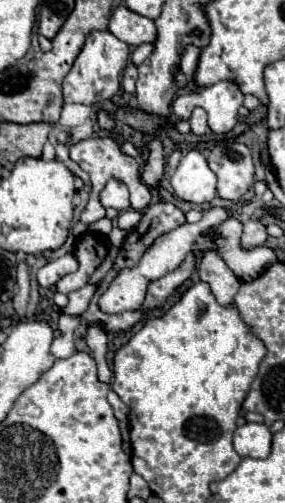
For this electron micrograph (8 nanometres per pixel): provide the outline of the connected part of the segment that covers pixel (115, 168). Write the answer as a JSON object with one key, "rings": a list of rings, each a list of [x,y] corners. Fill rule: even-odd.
{"rings":[[[101,137],[85,139],[85,141],[81,141],[81,143],[77,143],[77,145],[71,147],[71,159],[73,159],[75,163],[79,163],[79,167],[81,167],[83,171],[87,171],[89,177],[91,177],[91,197],[89,197],[87,207],[85,207],[83,213],[81,213],[81,221],[83,221],[85,225],[91,225],[91,223],[95,223],[97,219],[105,217],[105,209],[103,209],[103,205],[99,203],[99,193],[101,193],[101,189],[105,187],[105,183],[107,183],[109,179],[113,179],[113,177],[115,177],[115,179],[121,179],[129,189],[137,189],[137,211],[141,211],[141,209],[145,209],[145,207],[149,205],[149,201],[151,201],[151,191],[149,191],[149,187],[147,187],[145,183],[141,183],[141,179],[139,179],[139,163],[137,163],[133,157],[123,155],[123,153],[119,151],[119,143],[115,143],[113,139],[109,139],[109,137],[105,137],[105,139],[101,139]]]}

